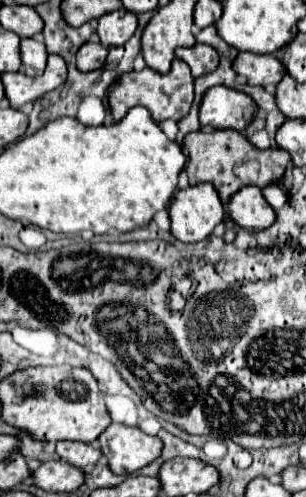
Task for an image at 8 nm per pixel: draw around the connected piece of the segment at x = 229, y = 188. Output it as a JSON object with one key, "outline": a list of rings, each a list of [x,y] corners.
{"outline":[[[211,130],[211,132],[191,132],[183,138],[183,146],[187,148],[189,162],[185,164],[185,172],[189,176],[189,184],[201,184],[209,182],[215,186],[219,198],[223,204],[229,202],[229,198],[239,192],[243,186],[255,184],[259,188],[265,188],[267,182],[273,182],[285,174],[285,168],[289,164],[289,152],[277,148],[269,150],[257,150],[247,142],[247,138],[237,130]]]}

